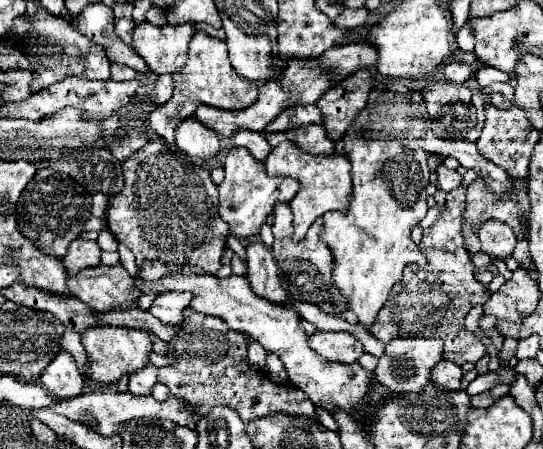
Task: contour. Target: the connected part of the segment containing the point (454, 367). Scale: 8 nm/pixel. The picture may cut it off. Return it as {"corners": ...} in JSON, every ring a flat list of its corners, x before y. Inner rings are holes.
{"corners":[[443,359,433,369,431,381,447,391,455,391,455,389,461,389,461,377,463,377,463,369,457,363]]}

